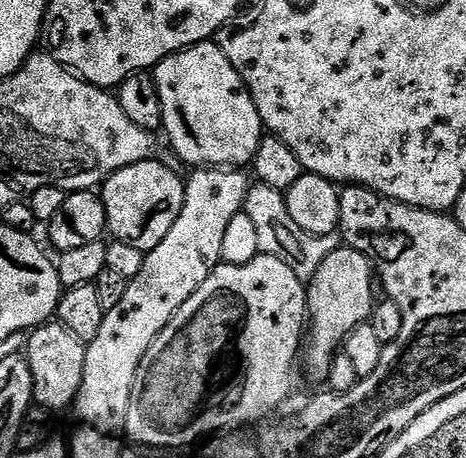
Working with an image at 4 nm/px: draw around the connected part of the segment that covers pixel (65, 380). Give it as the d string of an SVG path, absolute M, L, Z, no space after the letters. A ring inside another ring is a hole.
M51 320L44 325L38 325L30 331L27 346L25 342L25 357L29 368L33 372L33 388L35 389L34 401L38 403L42 409L52 412L58 412L72 405L75 397L79 394L81 388L81 380L85 372L85 352L86 345L77 336L73 336L73 332L69 332L69 328L65 328L57 320Z

